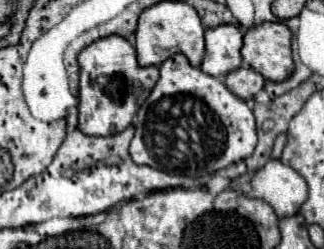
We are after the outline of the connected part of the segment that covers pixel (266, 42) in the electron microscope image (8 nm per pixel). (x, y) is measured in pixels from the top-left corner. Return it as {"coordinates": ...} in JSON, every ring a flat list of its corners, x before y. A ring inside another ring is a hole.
{"coordinates":[[263,22,249,28,241,48,247,66,257,70,265,80,285,80,293,72,291,32,283,22]]}

